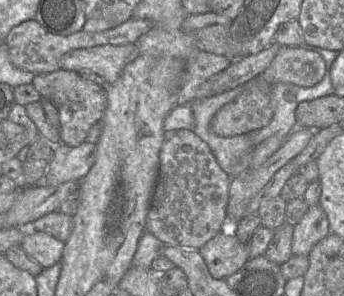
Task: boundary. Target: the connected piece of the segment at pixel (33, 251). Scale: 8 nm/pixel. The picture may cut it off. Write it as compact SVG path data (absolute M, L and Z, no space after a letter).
M27 229L21 247L43 269L46 269L61 261L65 244L66 242L48 233Z

